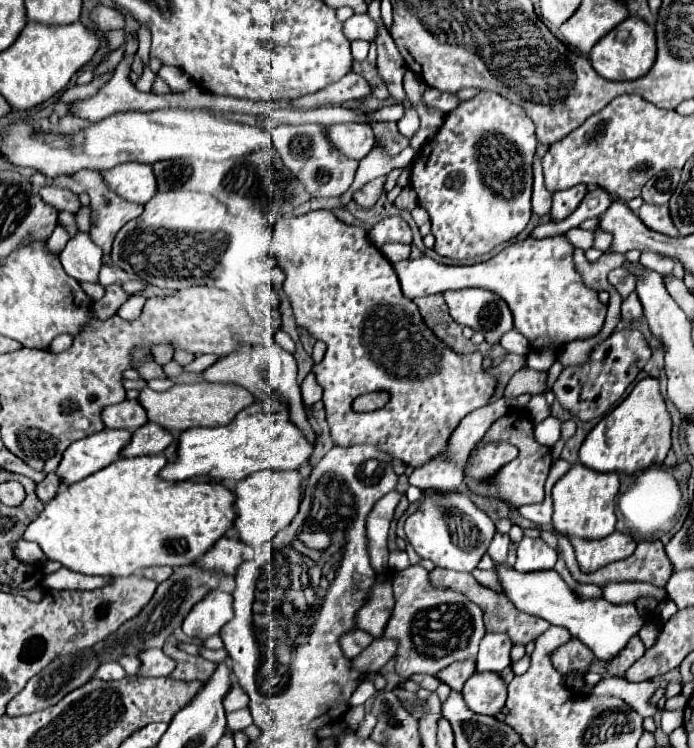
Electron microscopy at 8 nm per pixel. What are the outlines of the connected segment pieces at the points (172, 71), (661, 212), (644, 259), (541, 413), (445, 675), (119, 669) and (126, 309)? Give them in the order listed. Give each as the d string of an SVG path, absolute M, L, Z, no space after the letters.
M162 65L158 71L158 77L170 85L172 91L186 91L192 85L192 79L178 67Z
M642 205L638 215L646 227L650 227L658 233L664 233L664 235L678 235L678 231L668 215L668 205Z
M648 251L642 253L640 257L640 263L652 267L654 271L658 271L662 277L672 277L672 267L674 267L674 261L668 259L668 257L660 257L660 255L650 255Z
M534 395L528 403L528 413L530 417L534 419L534 423L540 423L540 419L546 419L550 415L550 409L548 409L548 403L546 403L546 395Z
M466 659L466 661L460 661L460 663L452 663L444 671L440 671L438 679L444 681L446 685L450 685L454 691L462 691L464 683L468 681L468 677L472 673L476 673L476 667L474 665L476 665L474 659Z
M102 663L96 671L98 679L104 679L104 681L110 681L110 679L124 679L126 677L126 671L120 663Z
M142 295L132 297L130 301L126 301L126 303L118 309L118 311L120 311L120 317L122 317L124 321L134 321L134 319L138 319L140 313L142 313L142 309L144 309L144 303L146 303L146 297L142 297Z

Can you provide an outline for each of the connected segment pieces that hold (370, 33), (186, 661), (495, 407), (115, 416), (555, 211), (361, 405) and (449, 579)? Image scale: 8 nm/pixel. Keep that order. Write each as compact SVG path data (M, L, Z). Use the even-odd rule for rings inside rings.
M352 15L348 21L344 21L344 35L350 41L356 39L368 39L372 41L376 35L376 27L372 27L372 21L368 19L368 15Z
M166 643L164 645L164 653L170 655L172 659L176 659L178 667L176 671L172 673L174 679L182 679L182 681L208 681L212 677L212 673L216 671L216 663L204 659L202 655L194 657L194 655L188 655L184 653L182 649L178 649L174 643Z
M502 399L502 401L494 401L490 405L484 405L472 413L468 413L460 425L452 431L450 439L448 439L448 449L446 453L442 453L440 457L434 457L432 461L424 463L422 467L414 469L414 473L410 475L410 483L420 487L420 489L432 489L432 491L454 491L462 487L462 479L464 479L464 469L466 469L466 461L468 461L468 453L474 449L474 445L484 437L484 433L488 431L490 423L496 421L500 415L504 415L506 409L516 407L518 401L516 399Z
M122 401L118 405L110 405L102 411L102 421L106 429L126 429L136 431L138 427L146 425L146 411L140 407L138 401Z
M584 183L580 185L574 185L570 189L562 189L562 191L556 191L552 195L552 219L560 221L560 219L566 219L578 205L580 201L584 199L584 195L588 193L588 187Z
M374 391L374 393L368 393L368 395L360 395L354 401L354 409L356 411L376 411L376 409L384 407L386 403L388 403L386 391Z
M432 569L430 571L430 583L434 587L448 587L452 591L458 591L462 595L466 595L470 601L478 603L480 609L484 611L484 627L486 631L492 631L492 633L506 633L514 645L528 645L530 641L534 641L538 635L542 635L550 623L536 617L536 615L528 615L528 613L522 613L518 611L512 601L506 597L506 595L500 595L498 591L490 589L490 587L484 587L482 583L478 583L470 573L458 573L458 571L450 571L450 569Z

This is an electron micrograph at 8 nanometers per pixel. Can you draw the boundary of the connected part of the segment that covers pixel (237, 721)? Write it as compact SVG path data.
M238 709L234 713L228 713L228 727L232 731L238 731L238 729L246 729L248 725L252 725L252 713L250 709Z

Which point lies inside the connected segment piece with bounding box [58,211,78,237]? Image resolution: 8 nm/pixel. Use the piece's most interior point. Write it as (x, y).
(67, 219)

